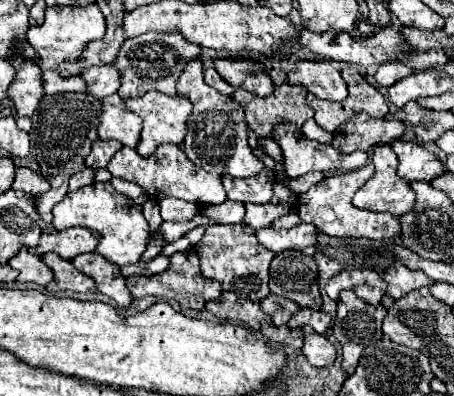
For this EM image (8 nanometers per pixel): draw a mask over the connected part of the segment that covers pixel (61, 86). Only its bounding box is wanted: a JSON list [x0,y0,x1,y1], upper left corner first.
[42,71,87,95]

